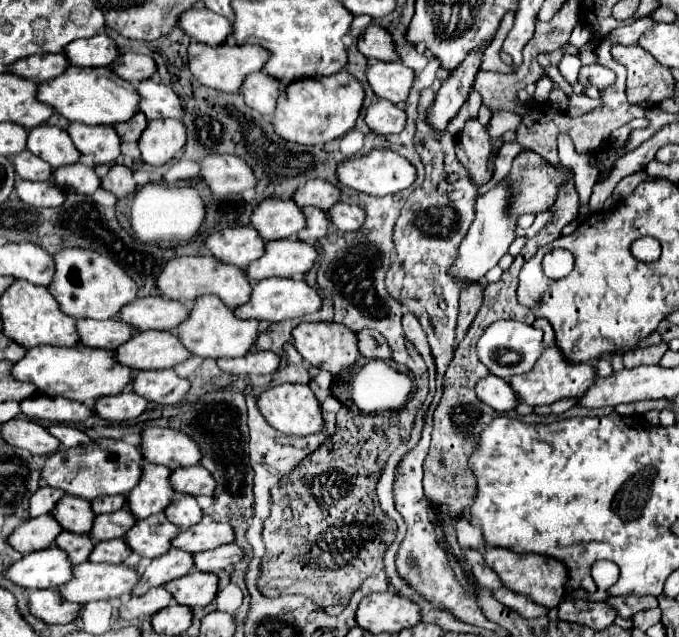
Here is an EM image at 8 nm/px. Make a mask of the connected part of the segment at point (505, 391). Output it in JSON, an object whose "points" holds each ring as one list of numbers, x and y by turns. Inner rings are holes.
{"points":[[493,374,479,380,479,384,475,386,475,392,481,402,485,402,487,406,491,406,497,412,507,412,517,406,517,398,515,398,515,392,511,390,509,382,505,382,503,378,497,378]]}

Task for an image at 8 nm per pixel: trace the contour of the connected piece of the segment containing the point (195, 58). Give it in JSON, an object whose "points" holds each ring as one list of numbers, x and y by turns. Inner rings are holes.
{"points":[[191,42,187,48,187,62,189,62,189,70,191,74,205,86,219,90,219,92,239,92,241,82,247,74,251,72,259,72,265,64,265,60,269,58,269,52,265,52,259,46,229,46,229,44,219,44,219,46,207,46,207,44,199,44,199,42]]}

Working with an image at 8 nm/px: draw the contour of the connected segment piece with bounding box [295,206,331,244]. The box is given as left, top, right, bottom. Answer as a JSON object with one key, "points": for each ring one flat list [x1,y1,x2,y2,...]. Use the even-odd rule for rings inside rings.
{"points":[[311,206,303,208,303,214,307,214,307,224,305,224,303,232,299,232,295,238,313,244,329,232,331,222,329,222,329,216,323,214,323,210,317,210,317,208,311,208]]}

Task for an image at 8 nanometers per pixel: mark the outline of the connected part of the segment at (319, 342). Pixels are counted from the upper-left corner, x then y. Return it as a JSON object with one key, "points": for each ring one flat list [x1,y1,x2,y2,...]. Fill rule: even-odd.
{"points":[[303,322,297,328,293,328,291,334,293,334,293,346,303,356,303,360,309,362,313,368,321,368,321,370,331,372,333,376,339,374,341,370,351,368,359,358,357,336,355,336,355,332,351,332,343,324,337,324,337,322]]}

